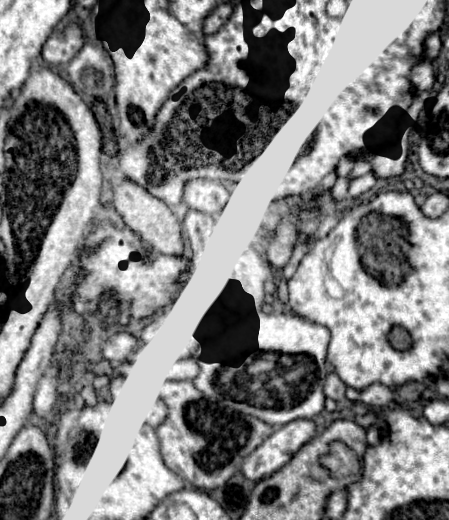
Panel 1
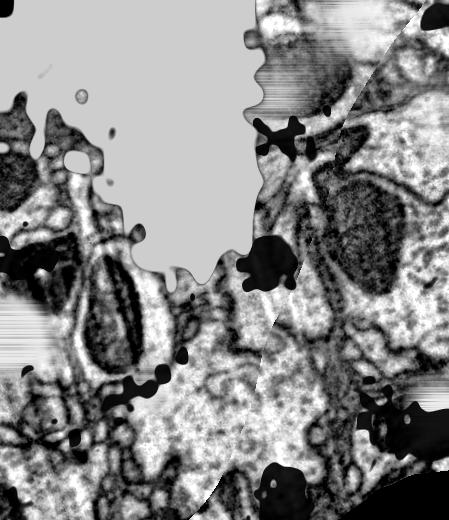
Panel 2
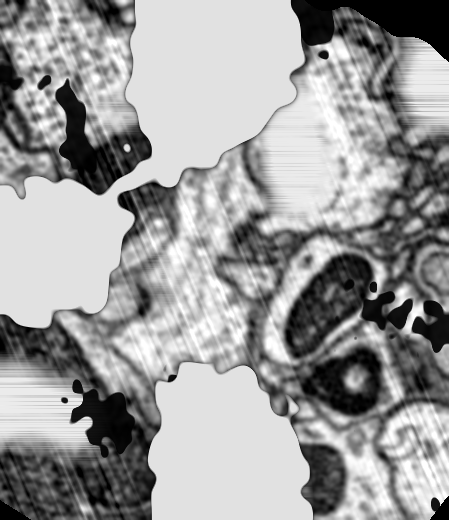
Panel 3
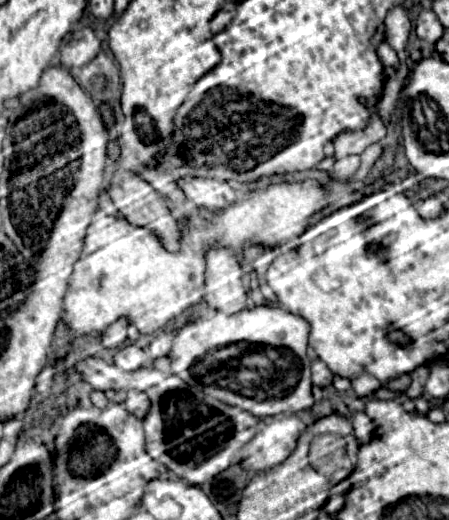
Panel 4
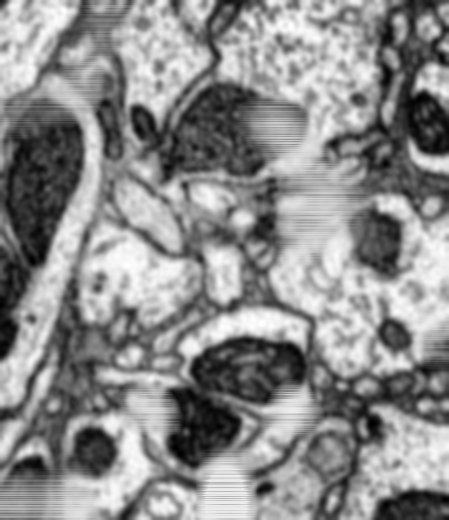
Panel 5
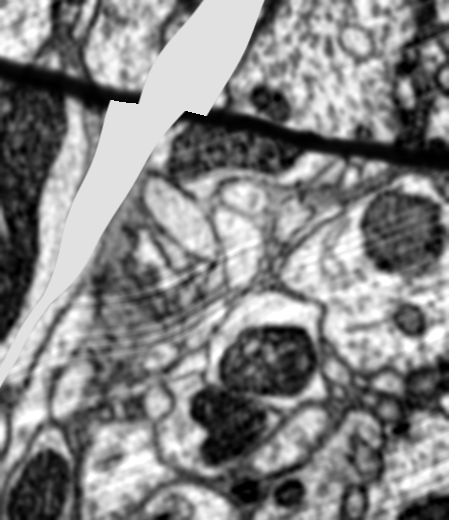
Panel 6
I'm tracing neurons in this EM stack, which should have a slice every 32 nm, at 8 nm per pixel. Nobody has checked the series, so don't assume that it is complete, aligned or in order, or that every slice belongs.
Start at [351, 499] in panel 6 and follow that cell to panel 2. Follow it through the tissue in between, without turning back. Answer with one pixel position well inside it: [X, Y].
[8, 435]

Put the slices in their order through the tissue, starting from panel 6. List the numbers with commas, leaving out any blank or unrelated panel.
6, 1, 5, 4, 2, 3

